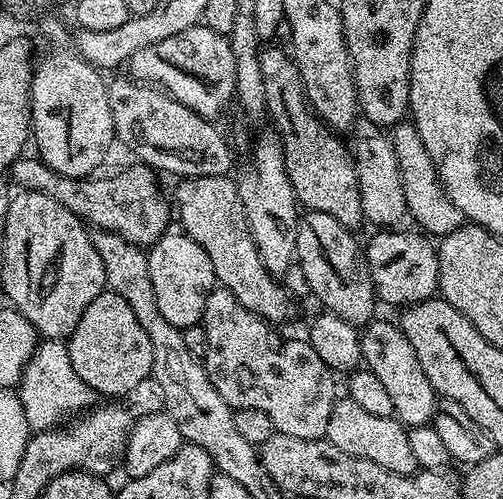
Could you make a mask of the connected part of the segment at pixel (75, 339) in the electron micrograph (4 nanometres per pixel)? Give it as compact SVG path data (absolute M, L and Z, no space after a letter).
M105 291L85 307L85 315L77 323L66 342L73 370L93 389L95 394L107 399L123 399L143 380L152 376L153 347L149 335L145 335L137 315L133 315L129 303L121 295Z

